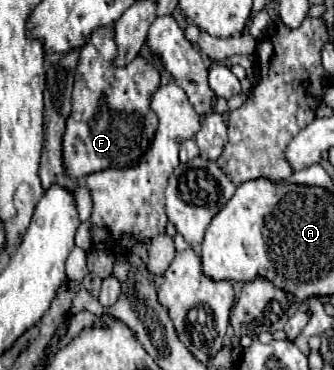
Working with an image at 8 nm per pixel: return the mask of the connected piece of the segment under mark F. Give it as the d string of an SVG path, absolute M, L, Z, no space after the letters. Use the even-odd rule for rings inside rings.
M99 27L79 51L79 67L73 85L73 113L63 137L63 161L71 177L85 179L89 173L111 167L133 167L151 147L157 115L149 103L159 89L159 69L137 55L127 67L117 67L113 29Z

